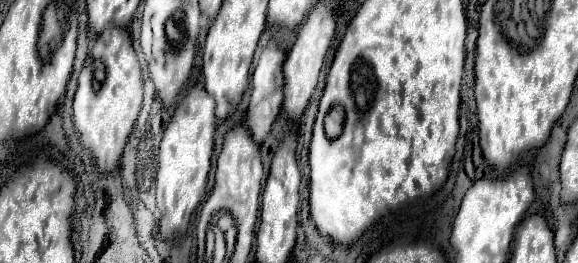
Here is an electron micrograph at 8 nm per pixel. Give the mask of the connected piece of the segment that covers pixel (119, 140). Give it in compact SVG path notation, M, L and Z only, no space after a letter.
M113 28L109 34L109 42L105 44L103 56L105 64L105 82L99 90L91 86L91 64L85 62L79 74L79 86L73 102L73 122L77 132L81 134L81 144L91 150L99 170L109 172L121 160L127 136L133 130L137 114L143 102L143 78L141 78L141 64L131 44L131 34L123 28Z

